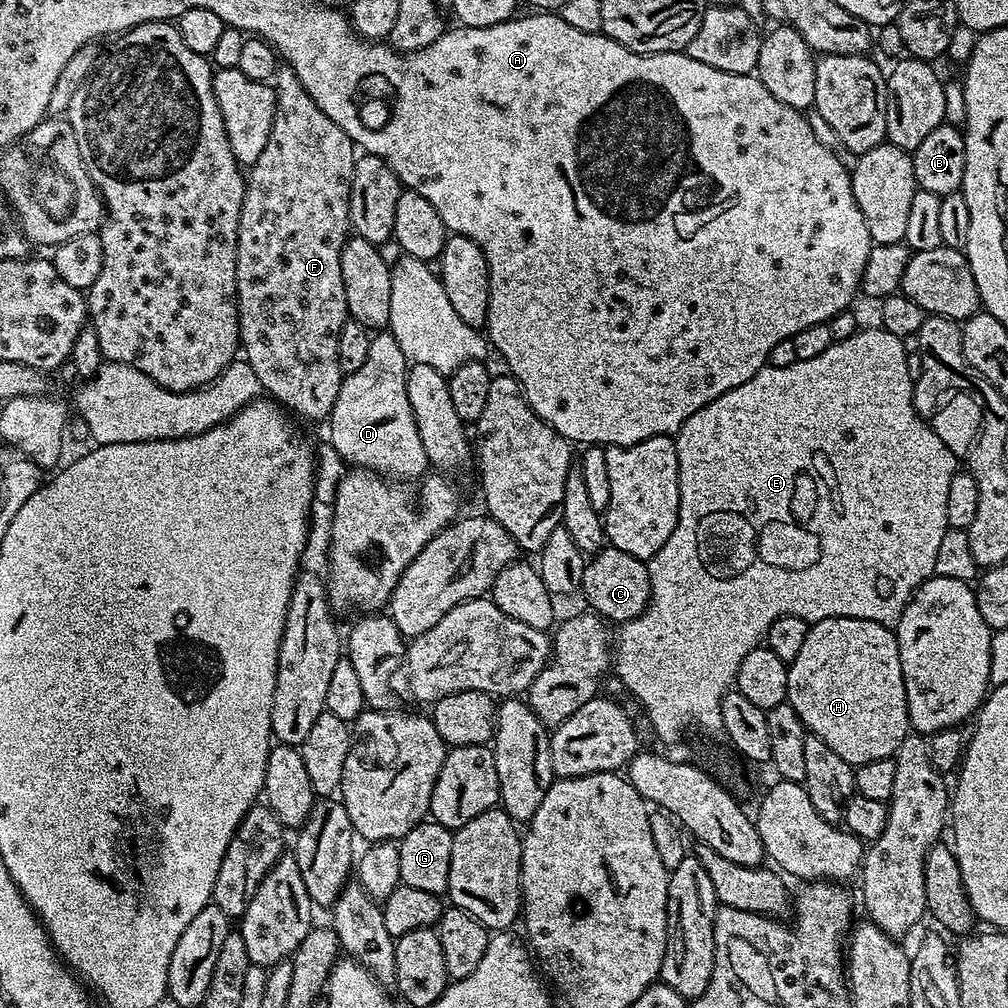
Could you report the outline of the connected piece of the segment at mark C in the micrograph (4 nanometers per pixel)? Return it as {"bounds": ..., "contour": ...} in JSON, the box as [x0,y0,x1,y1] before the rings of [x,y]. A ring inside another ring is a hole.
{"bounds":[580,546,652,626],"contour":[[[611,546],[601,548],[585,563],[580,587],[582,596],[588,599],[587,607],[616,626],[638,618],[648,609],[648,602],[652,599],[647,563],[634,558],[634,554],[626,554],[626,550]]]}

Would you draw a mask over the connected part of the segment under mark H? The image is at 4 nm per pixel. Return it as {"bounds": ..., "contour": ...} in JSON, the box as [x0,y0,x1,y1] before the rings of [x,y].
{"bounds":[786,618,908,766],"contour":[[[826,618],[809,627],[806,642],[798,650],[798,658],[788,665],[788,699],[786,701],[802,718],[811,735],[822,738],[838,758],[859,766],[878,762],[878,758],[895,757],[907,736],[908,703],[906,682],[902,678],[902,658],[898,654],[895,631],[889,625],[870,622],[866,618]]]}

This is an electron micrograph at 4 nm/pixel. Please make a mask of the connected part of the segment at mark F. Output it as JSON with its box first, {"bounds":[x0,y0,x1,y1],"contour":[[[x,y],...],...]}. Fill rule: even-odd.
{"bounds":[236,67,358,422],"contour":[[[277,67],[274,87],[276,89],[274,126],[270,126],[270,138],[266,142],[266,150],[262,150],[258,162],[254,162],[247,169],[242,214],[238,218],[238,230],[236,231],[236,309],[240,323],[240,348],[243,359],[248,361],[254,374],[258,374],[261,389],[271,399],[297,417],[300,415],[305,416],[308,420],[324,422],[332,415],[342,379],[342,373],[338,366],[338,334],[345,322],[350,319],[347,310],[346,289],[342,282],[340,252],[350,237],[352,227],[348,211],[350,210],[352,175],[358,159],[358,152],[352,139],[342,130],[342,126],[330,122],[330,118],[326,118],[326,114],[322,114],[322,110],[318,110],[314,98],[310,98],[310,94],[306,94],[302,82],[298,82],[298,74],[294,74],[292,68]]]}

